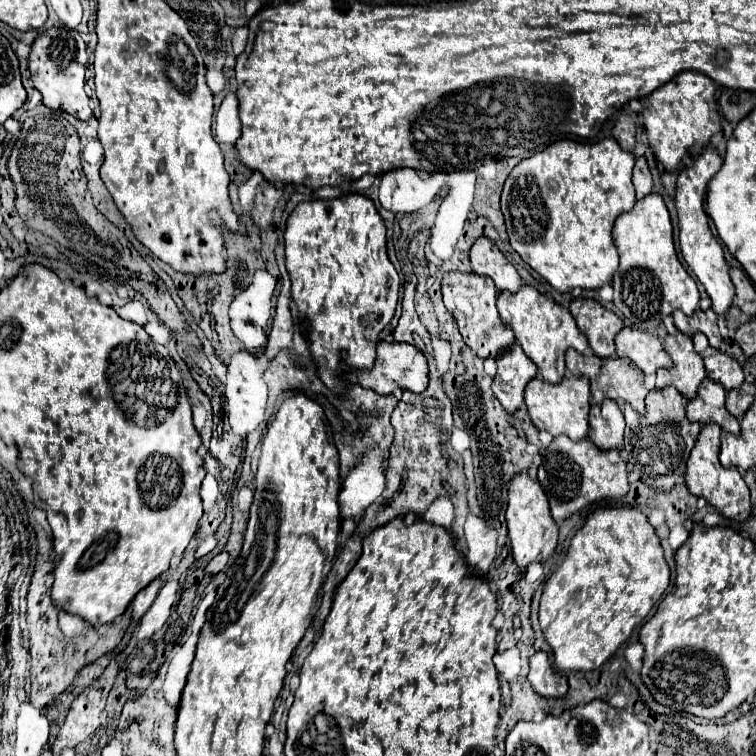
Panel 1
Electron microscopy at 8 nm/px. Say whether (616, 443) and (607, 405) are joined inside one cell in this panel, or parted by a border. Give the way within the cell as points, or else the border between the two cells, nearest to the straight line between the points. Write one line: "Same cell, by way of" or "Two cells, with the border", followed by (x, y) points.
Same cell, by way of (614, 424)

